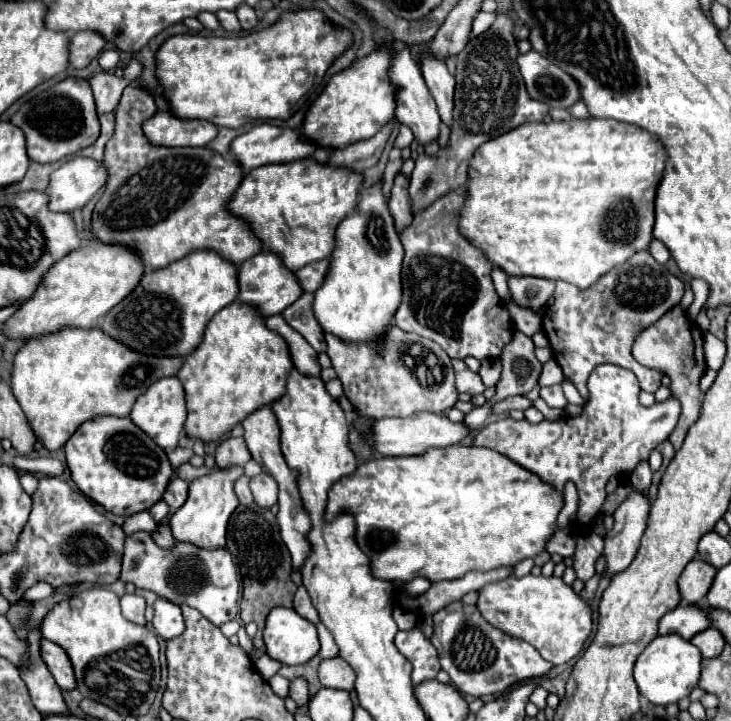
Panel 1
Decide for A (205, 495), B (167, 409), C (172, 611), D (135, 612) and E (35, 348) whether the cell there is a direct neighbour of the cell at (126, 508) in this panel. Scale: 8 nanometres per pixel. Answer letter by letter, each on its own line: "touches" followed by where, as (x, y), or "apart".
A: apart
B: touches (146, 433)
C: apart
D: apart
E: touches (90, 419)

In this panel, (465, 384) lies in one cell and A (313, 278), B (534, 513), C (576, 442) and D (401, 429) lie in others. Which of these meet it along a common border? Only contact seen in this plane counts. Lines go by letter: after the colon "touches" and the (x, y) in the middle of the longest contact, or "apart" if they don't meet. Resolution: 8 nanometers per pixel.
A: apart
B: apart
C: apart
D: apart

